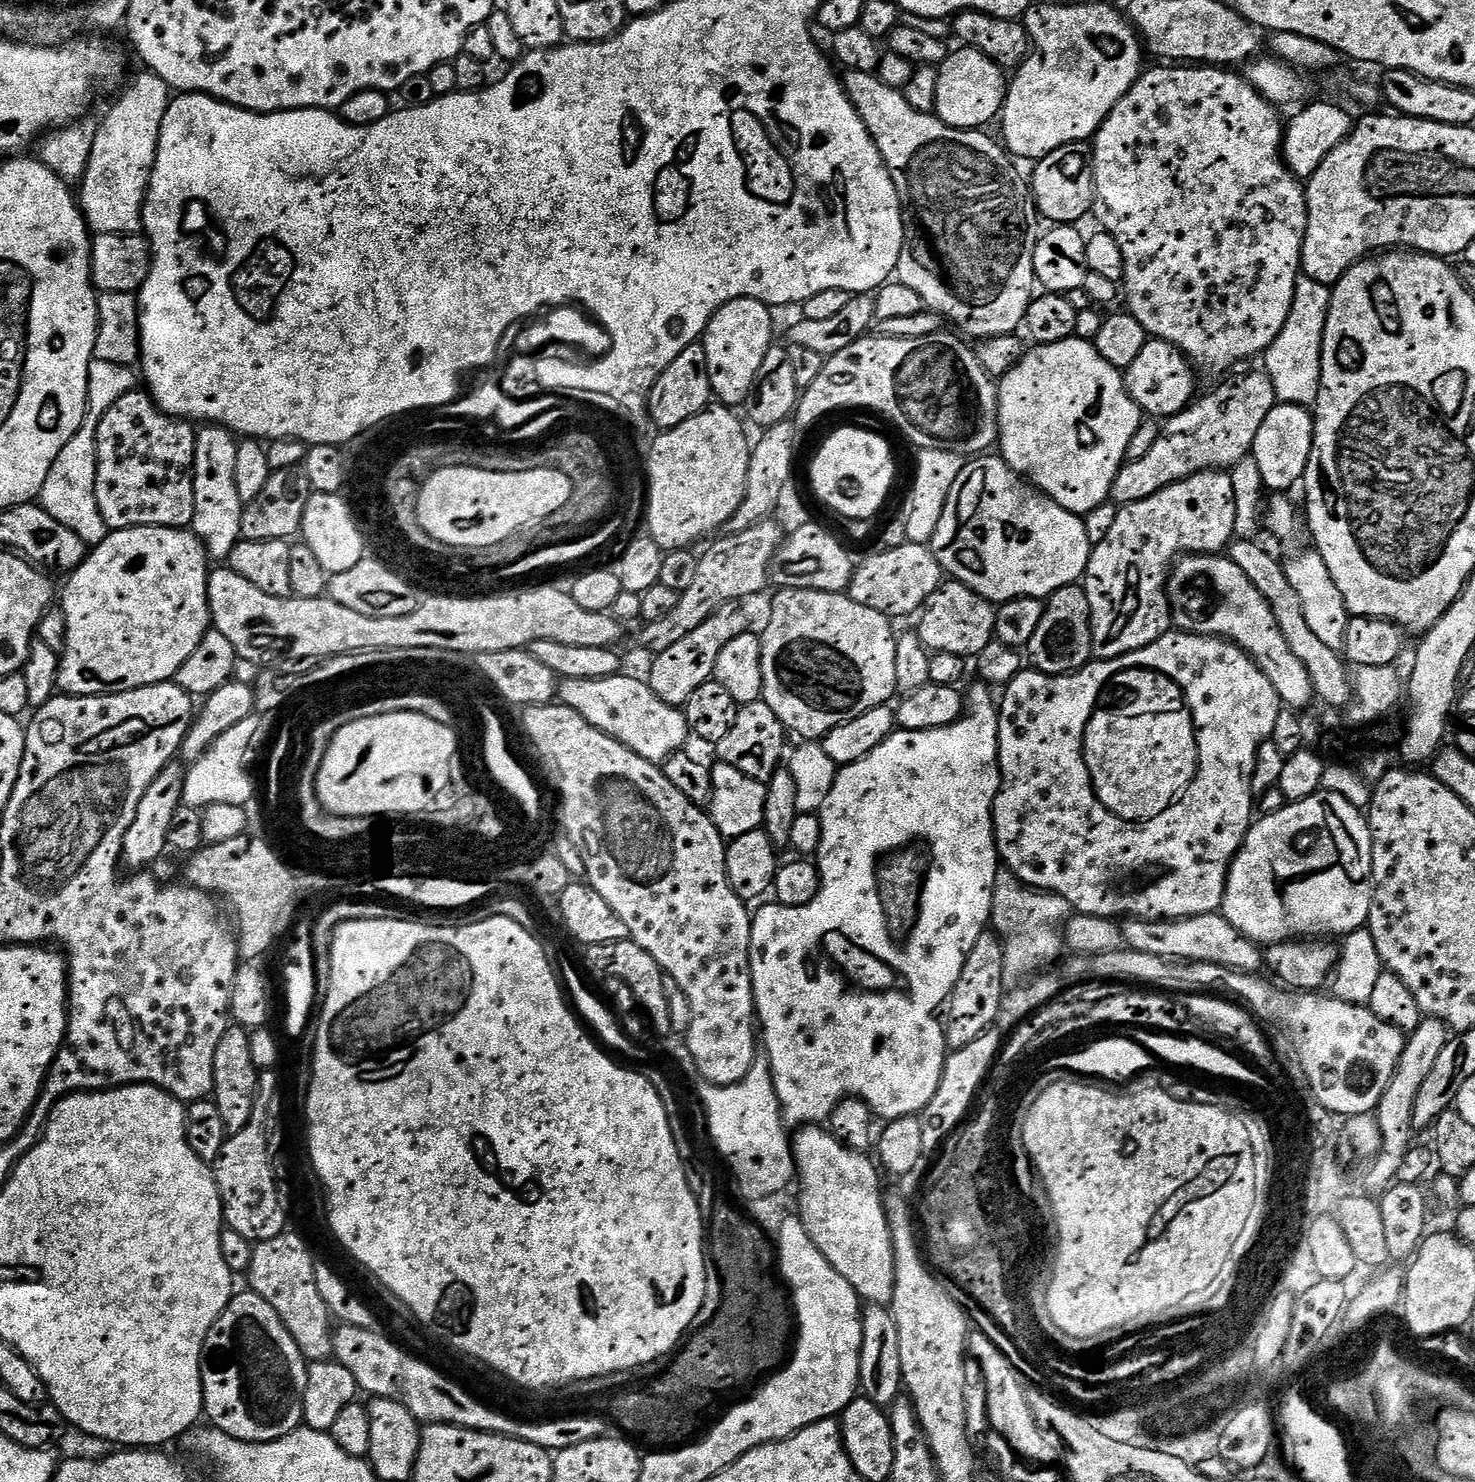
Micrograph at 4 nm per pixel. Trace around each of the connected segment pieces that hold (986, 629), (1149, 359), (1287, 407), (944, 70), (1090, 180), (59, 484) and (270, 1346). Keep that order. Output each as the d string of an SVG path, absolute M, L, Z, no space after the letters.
M945 579L938 586L938 590L934 590L934 594L930 594L930 598L924 603L918 625L920 641L932 654L945 652L955 656L975 658L994 640L996 611L992 602L980 597L962 581Z
M1148 339L1146 346L1142 346L1142 354L1138 354L1138 358L1134 358L1134 362L1123 369L1122 375L1130 398L1138 405L1141 413L1152 418L1178 415L1182 409L1193 403L1197 395L1198 376L1188 357L1165 340Z
M1277 403L1266 414L1266 422L1258 429L1258 438L1250 453L1258 462L1265 489L1276 494L1284 494L1301 483L1304 471L1310 462L1310 450L1314 442L1314 416L1305 405Z
M967 46L957 49L957 52L956 49L949 51L948 56L938 66L934 114L951 128L980 130L985 127L983 124L988 124L995 116L997 119L1001 115L1009 81L1006 79L1005 69L986 58L986 54Z
M1088 142L1079 144L1067 144L1066 146L1058 146L1058 150L1054 150L1050 154L1046 154L1041 160L1035 161L1032 172L1032 180L1030 179L1030 196L1034 201L1034 208L1037 213L1041 212L1046 219L1052 220L1056 226L1076 226L1081 222L1080 219L1084 215L1091 213L1094 208L1096 198L1096 187L1094 186L1094 178L1092 177L1092 145Z
M93 359L92 365L88 367L88 409L84 421L74 438L70 438L70 442L66 442L64 449L54 458L50 474L46 474L46 482L38 497L41 508L58 518L62 526L70 526L70 530L74 530L74 534L78 534L78 538L82 538L88 546L100 544L110 531L98 510L98 498L94 494L96 431L112 403L137 387L136 380L138 384L138 372L135 367Z
M237 1291L224 1313L214 1322L200 1355L200 1373L204 1391L204 1416L211 1427L247 1444L265 1444L282 1438L301 1427L304 1419L304 1391L308 1377L308 1364L290 1330L278 1318L274 1306L257 1292Z

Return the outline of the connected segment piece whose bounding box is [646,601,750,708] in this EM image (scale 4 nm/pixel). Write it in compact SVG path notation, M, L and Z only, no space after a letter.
M728 601L681 641L674 642L667 650L655 653L653 660L656 661L653 662L648 676L646 675L646 683L652 687L654 694L658 694L658 698L662 698L662 702L680 708L688 703L690 694L694 694L698 686L715 677L718 654L731 638L738 637L749 629L748 616L743 608L737 601Z

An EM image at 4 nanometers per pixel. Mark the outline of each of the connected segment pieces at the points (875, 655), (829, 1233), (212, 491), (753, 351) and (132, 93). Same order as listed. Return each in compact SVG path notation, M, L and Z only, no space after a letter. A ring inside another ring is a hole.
M782 588L775 593L772 600L772 609L768 612L768 625L762 631L762 678L764 679L765 704L778 714L778 718L784 723L789 733L797 732L805 741L819 741L834 726L842 726L842 722L850 722L858 718L858 714L866 714L866 710L874 710L878 706L888 704L891 696L897 695L896 679L894 678L894 650L896 649L897 633L892 632L893 621L887 616L878 614L878 610L870 610L870 606L858 606L847 594L838 592L819 592L818 590L806 590L805 588Z
M804 1126L799 1129L797 1136L791 1137L791 1148L796 1163L796 1176L800 1184L800 1221L806 1226L806 1234L822 1250L826 1262L850 1282L850 1286L868 1304L891 1305L896 1281L894 1266L894 1246L892 1231L888 1225L888 1209L886 1199L880 1193L880 1176L882 1172L875 1163L872 1164L863 1152L848 1148L840 1139L832 1135L824 1126Z
M214 423L201 427L196 434L196 449L192 463L194 486L194 516L190 525L208 553L216 562L227 561L234 546L240 543L240 527L245 504L238 498L234 482L234 458L238 440L227 428Z
M734 298L723 304L710 318L702 337L706 350L706 370L710 378L713 397L725 406L740 406L747 400L750 390L756 381L758 370L762 370L762 358L774 346L772 340L772 312L769 305L758 302L754 298Z
M140 70L140 73L129 82L128 89L117 98L116 105L105 114L104 121L99 121L94 146L90 150L90 162L84 171L83 180L78 184L80 210L84 213L84 219L87 220L88 227L93 233L136 234L141 231L144 194L148 191L148 180L152 176L152 167L156 161L158 134L162 130L162 118L169 103L168 83L153 72Z

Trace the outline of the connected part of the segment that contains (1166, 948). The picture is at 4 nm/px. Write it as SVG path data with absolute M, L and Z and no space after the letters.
M1220 912L1187 916L1181 920L1137 920L1123 921L1124 943L1135 952L1158 954L1173 962L1210 962L1226 966L1234 972L1259 973L1262 968L1262 952L1253 941L1245 936Z

